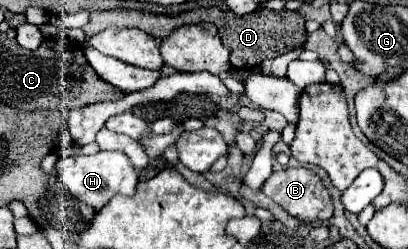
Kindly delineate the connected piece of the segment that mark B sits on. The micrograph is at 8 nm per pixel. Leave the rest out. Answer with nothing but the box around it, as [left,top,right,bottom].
[262,167,334,225]

